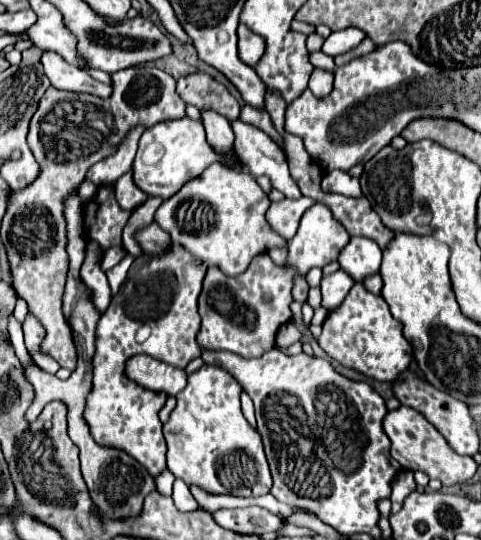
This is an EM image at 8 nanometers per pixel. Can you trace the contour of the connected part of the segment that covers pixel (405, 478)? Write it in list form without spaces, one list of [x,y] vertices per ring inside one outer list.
[[[401,470],[392,482],[391,502],[392,509],[391,514],[397,513],[403,505],[403,498],[407,494],[411,494],[415,490],[415,480],[413,480],[413,472],[407,472],[407,470]]]

